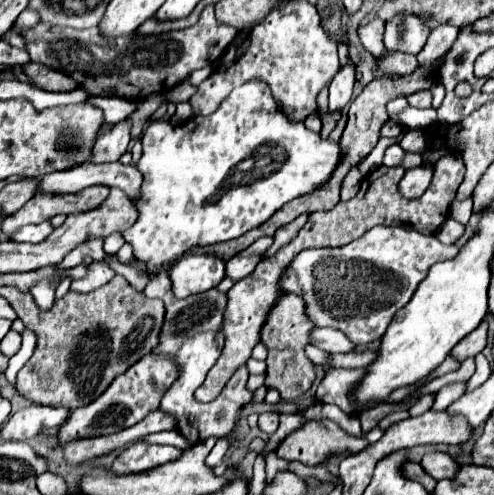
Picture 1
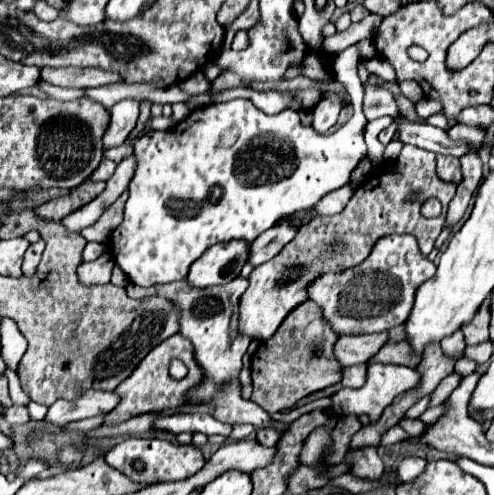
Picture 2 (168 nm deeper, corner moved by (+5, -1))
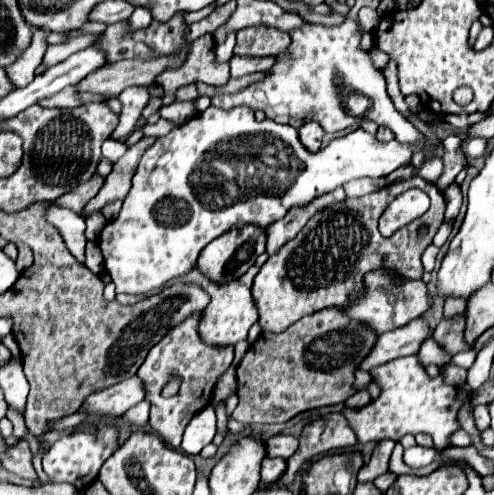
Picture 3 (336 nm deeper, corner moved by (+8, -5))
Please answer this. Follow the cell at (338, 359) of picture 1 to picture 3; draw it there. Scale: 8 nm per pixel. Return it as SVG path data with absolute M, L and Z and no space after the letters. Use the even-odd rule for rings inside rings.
M428 337L428 339L420 345L420 351L418 351L416 355L418 355L422 367L428 367L430 363L434 363L434 365L438 365L438 367L444 367L444 365L450 363L450 355L446 355L432 337Z

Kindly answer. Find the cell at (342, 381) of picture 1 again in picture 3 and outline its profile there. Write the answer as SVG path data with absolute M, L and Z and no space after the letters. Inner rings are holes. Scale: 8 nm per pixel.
M416 355L400 357L400 359L394 359L392 363L374 367L370 375L380 385L380 395L360 409L350 409L350 407L342 409L350 427L356 431L356 437L360 443L382 441L382 439L398 441L406 433L412 433L412 435L428 433L432 435L434 445L438 449L448 445L448 437L458 429L456 413L460 405L454 401L456 387L446 385L442 377L430 379Z

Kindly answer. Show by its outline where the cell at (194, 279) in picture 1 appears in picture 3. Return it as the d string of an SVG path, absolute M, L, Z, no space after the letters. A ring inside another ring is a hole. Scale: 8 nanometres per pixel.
M242 227L220 235L220 239L208 243L200 253L200 271L204 271L212 283L230 283L240 279L240 275L254 265L256 257L264 253L264 233L266 231L258 227Z

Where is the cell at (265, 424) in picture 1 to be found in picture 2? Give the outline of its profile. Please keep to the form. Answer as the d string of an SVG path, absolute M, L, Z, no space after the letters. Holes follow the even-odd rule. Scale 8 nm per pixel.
M259 429L257 431L257 441L261 443L261 445L265 445L265 447L275 447L277 443L279 443L279 439L281 439L281 431L279 429Z

